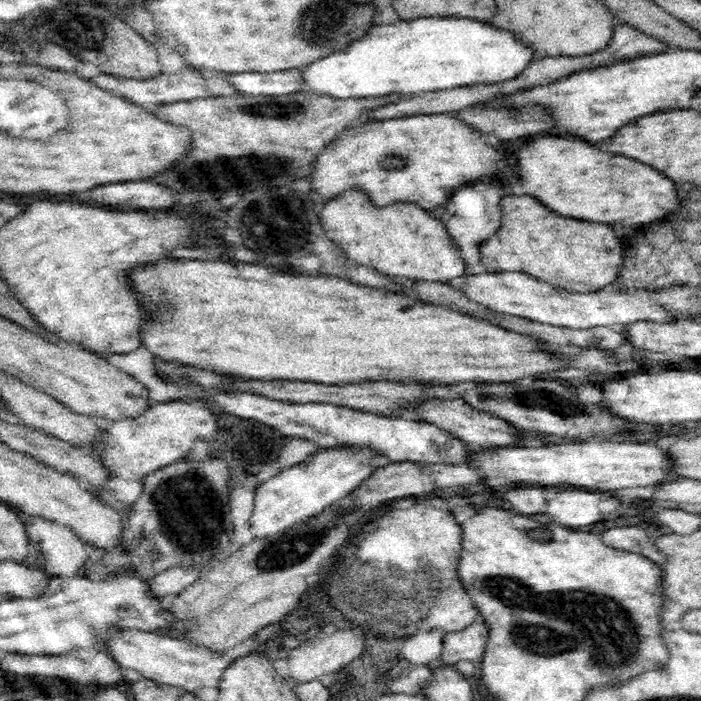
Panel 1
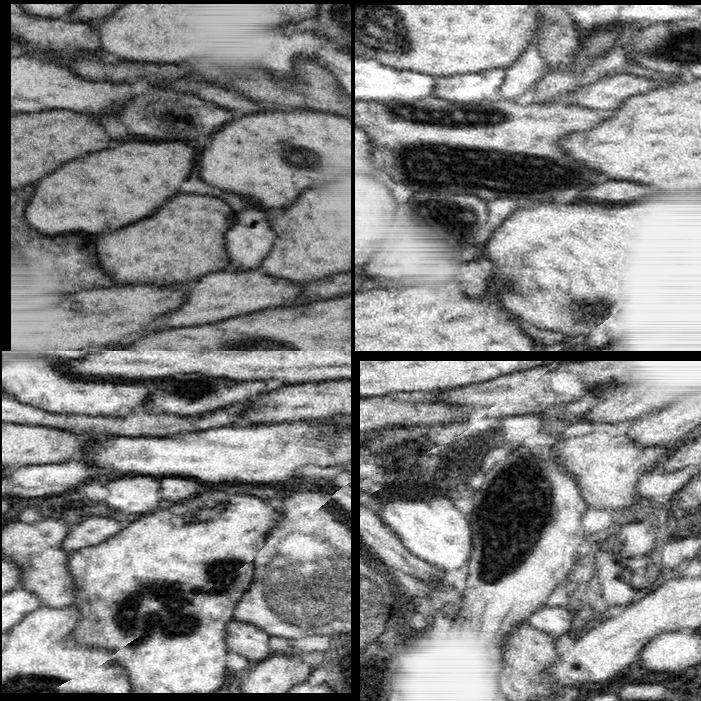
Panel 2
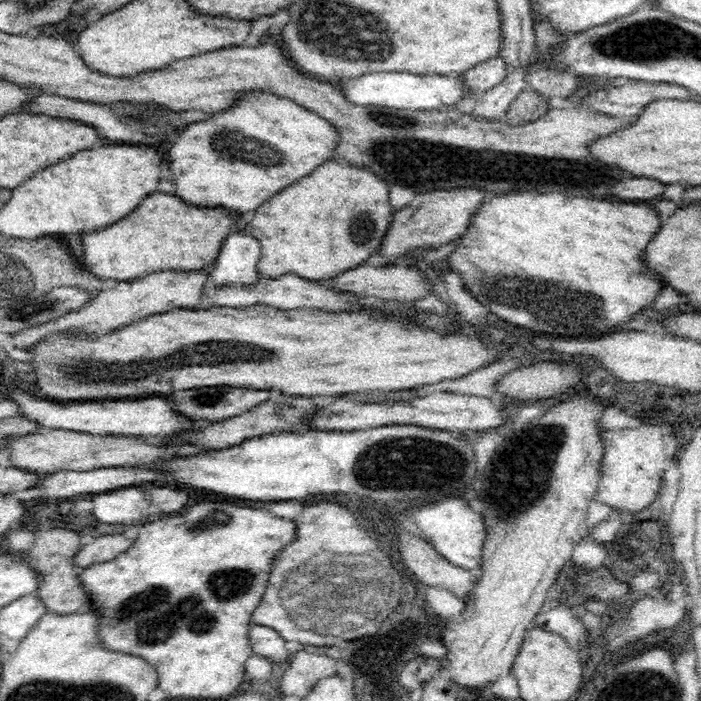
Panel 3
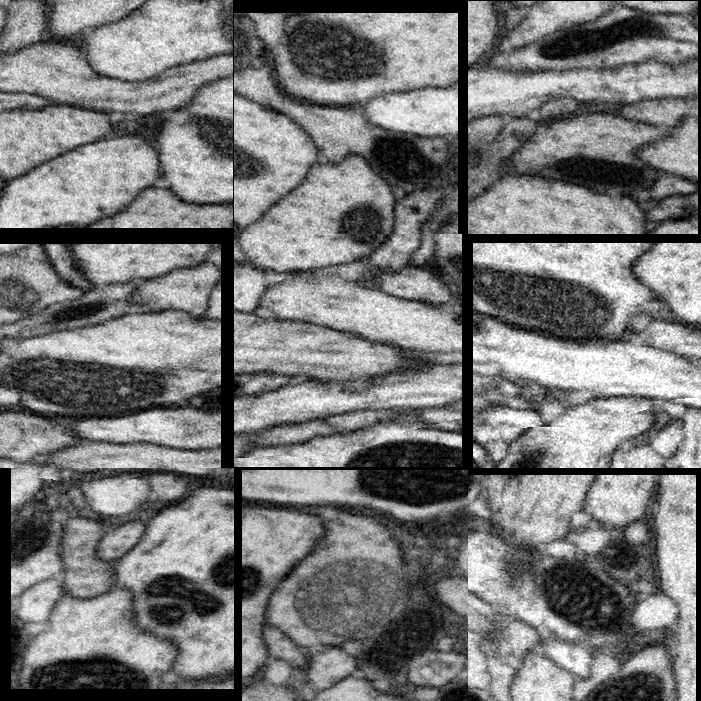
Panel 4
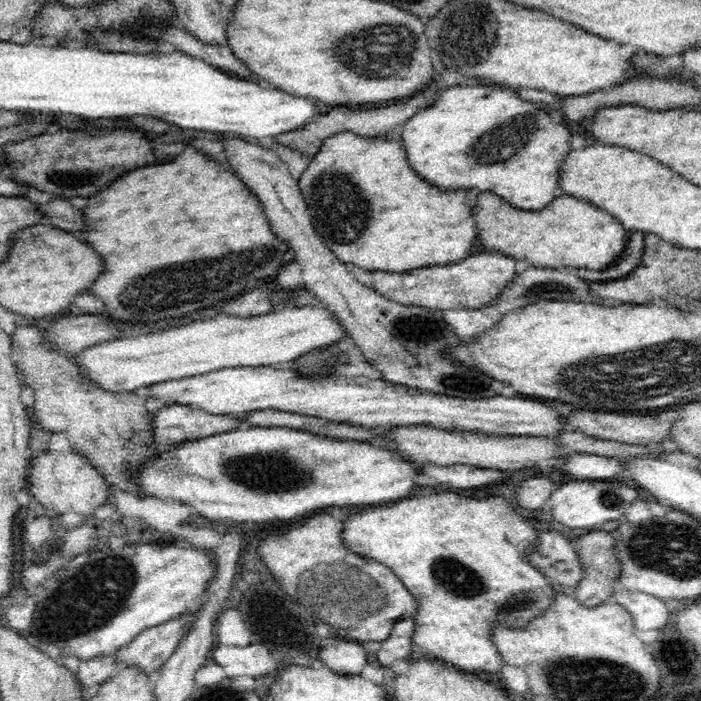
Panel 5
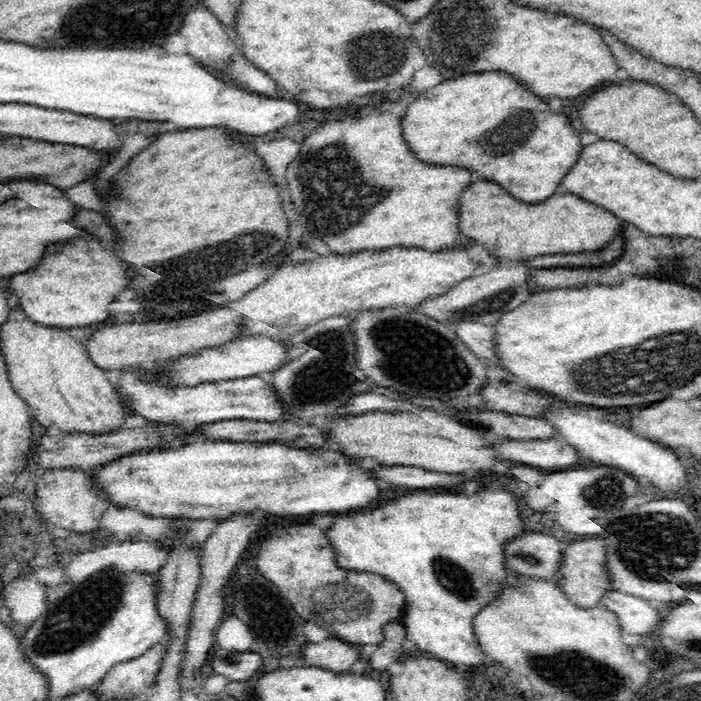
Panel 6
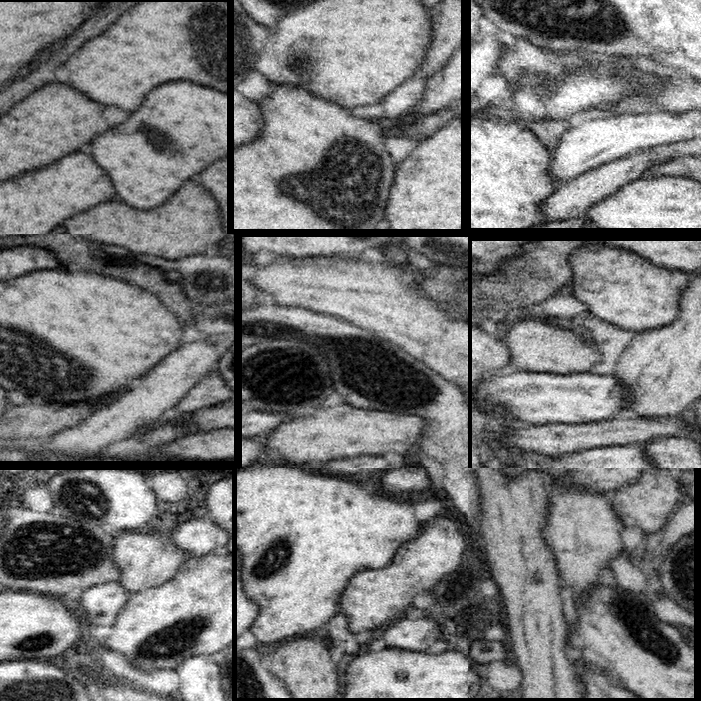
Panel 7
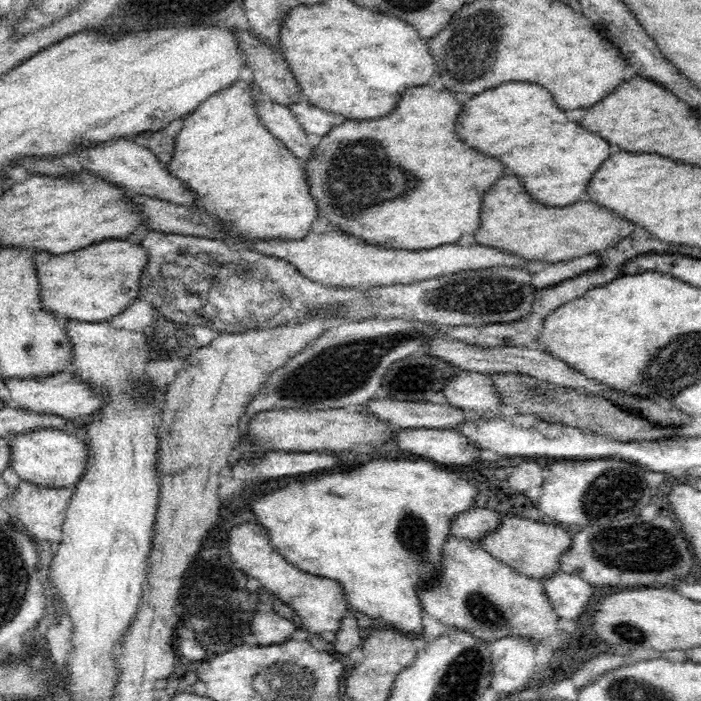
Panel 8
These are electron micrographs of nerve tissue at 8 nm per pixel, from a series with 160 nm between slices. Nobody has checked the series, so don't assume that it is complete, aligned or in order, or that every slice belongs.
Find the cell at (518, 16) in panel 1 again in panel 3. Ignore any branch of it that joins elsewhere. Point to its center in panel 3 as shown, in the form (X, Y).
(161, 27)

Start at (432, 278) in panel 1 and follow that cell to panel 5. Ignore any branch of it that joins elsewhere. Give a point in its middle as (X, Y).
(370, 208)

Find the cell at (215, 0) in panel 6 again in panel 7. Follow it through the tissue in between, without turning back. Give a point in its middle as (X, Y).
(448, 20)

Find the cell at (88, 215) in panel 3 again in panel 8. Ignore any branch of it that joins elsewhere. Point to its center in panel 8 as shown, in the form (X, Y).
(682, 205)

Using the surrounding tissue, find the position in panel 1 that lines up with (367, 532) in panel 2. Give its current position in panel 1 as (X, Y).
(335, 517)

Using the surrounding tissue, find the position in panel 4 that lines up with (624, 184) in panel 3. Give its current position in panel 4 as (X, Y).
(630, 183)

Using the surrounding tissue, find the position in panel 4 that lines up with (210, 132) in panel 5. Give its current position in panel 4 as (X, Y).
(496, 131)

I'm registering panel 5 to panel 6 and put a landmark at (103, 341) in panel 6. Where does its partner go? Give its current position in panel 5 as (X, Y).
(93, 335)

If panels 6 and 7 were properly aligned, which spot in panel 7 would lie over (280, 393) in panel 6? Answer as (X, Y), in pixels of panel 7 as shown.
(437, 390)

